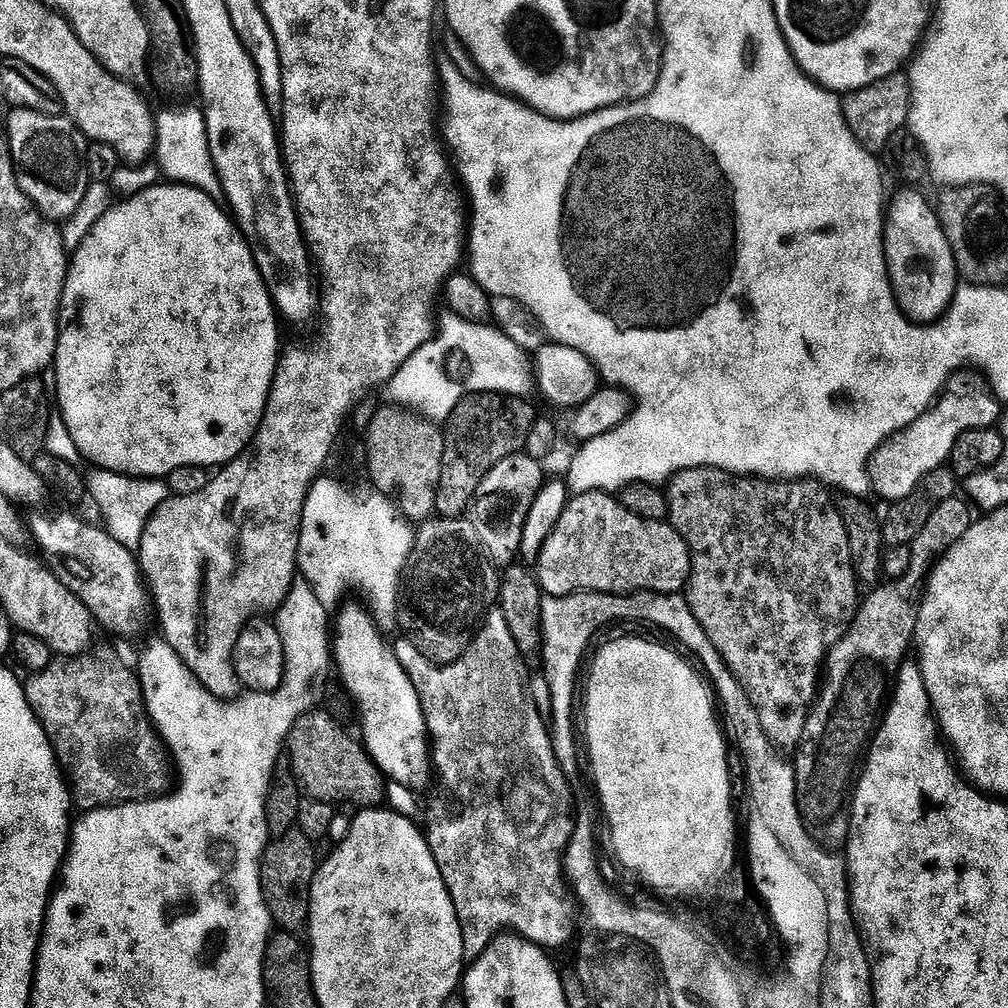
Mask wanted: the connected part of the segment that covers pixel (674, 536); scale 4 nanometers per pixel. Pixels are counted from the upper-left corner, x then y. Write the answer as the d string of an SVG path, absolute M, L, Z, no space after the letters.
M582 492L569 499L568 508L544 543L543 560L545 570L556 575L543 577L542 588L548 596L570 596L577 592L677 594L685 591L692 575L692 551L671 523L638 518L638 514L630 514L615 495L607 492Z

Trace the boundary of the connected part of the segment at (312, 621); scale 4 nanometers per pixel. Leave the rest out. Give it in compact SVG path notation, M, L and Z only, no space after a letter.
M298 576L292 581L292 588L280 605L278 615L280 616L276 620L284 646L284 678L283 685L278 690L267 693L272 696L272 700L280 700L280 716L288 712L288 728L284 728L284 734L288 738L301 717L323 705L320 703L324 700L330 674L333 675L334 672L332 638L328 610L322 606L316 591L304 577Z

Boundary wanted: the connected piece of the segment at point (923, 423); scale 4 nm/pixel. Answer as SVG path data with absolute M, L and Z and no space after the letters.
M988 392L974 396L954 396L945 393L909 429L904 429L902 433L899 433L893 439L894 460L888 461L886 466L878 469L877 472L875 469L874 472L874 488L877 494L879 492L884 499L888 500L887 502L892 504L899 503L901 500L908 500L921 487L925 477L932 472L936 472L937 469L943 467L951 459L954 448L963 434L972 430L995 429L999 425L998 422L1002 416L1001 407L1003 407L1001 401Z

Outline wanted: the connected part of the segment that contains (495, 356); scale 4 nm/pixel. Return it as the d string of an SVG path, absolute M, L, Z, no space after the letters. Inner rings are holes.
M444 314L444 317L439 317L438 331L433 335L431 340L427 340L422 347L409 358L401 368L396 371L394 378L388 381L386 385L386 391L388 391L389 401L395 402L397 405L410 408L413 410L419 410L423 415L427 416L429 420L433 422L447 421L448 417L452 415L452 411L455 410L456 405L464 399L465 396L474 392L503 392L505 396L512 396L512 368L514 364L518 364L518 360L526 360L525 353L514 341L508 336L503 336L496 328L488 328L487 323L475 324L469 320L463 320L461 316L453 316L451 314Z

